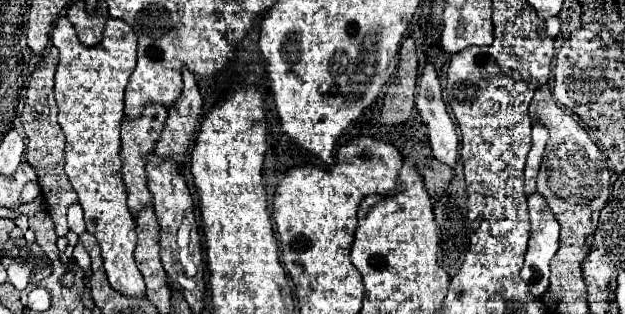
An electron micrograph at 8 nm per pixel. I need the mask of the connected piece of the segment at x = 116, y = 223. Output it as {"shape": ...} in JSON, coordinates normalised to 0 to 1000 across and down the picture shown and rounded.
{"shape":[[[99,54],[93,61],[86,99],[83,99],[83,137],[96,162],[96,201],[90,220],[90,271],[86,271],[86,303],[90,303],[90,334],[93,334],[93,398],[99,404],[106,430],[106,557],[115,583],[115,596],[125,615],[128,653],[134,659],[134,697],[138,697],[138,736],[147,742],[157,761],[160,799],[163,799],[163,831],[166,831],[166,863],[176,895],[176,908],[202,939],[230,939],[230,889],[227,869],[221,863],[214,838],[214,787],[218,787],[218,723],[214,723],[214,691],[202,653],[202,596],[195,583],[192,557],[192,392],[198,379],[198,283],[205,264],[205,245],[211,239],[218,213],[218,111],[208,92],[205,73],[195,61],[173,61],[170,92],[163,105],[163,131],[150,150],[134,150],[122,105],[115,73]]]}

